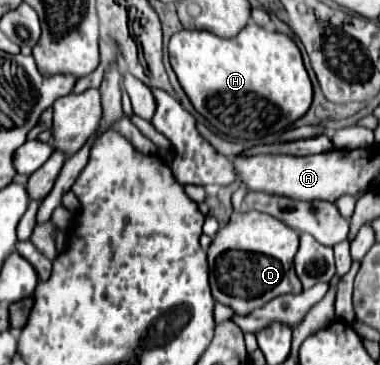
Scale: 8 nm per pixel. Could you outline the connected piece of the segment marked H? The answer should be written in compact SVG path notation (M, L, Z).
M254 22L234 38L218 38L206 30L180 30L168 50L170 66L196 112L226 136L258 140L276 134L302 118L312 104L312 82L298 46L286 34L268 32Z

